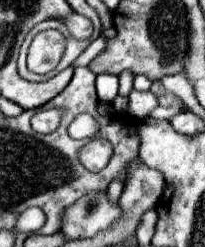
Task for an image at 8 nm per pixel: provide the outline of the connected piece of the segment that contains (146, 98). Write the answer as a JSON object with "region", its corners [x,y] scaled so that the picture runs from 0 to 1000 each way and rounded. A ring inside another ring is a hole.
{"region":[[[639,372],[629,381],[629,437],[620,437],[620,470],[678,486],[727,470],[727,453],[766,429],[766,389],[746,372]]]}

